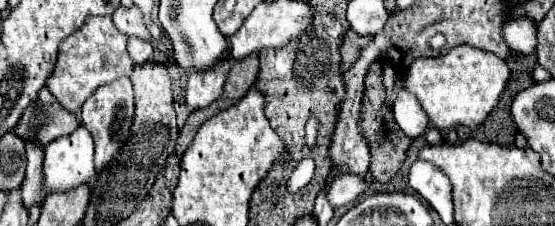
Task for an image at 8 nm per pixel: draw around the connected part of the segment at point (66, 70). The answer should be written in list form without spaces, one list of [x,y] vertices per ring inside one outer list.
[[[88,17],[80,29],[76,29],[70,37],[60,43],[60,53],[56,61],[56,69],[48,79],[46,87],[58,99],[60,107],[80,117],[80,107],[84,101],[108,81],[114,81],[122,75],[132,75],[134,61],[126,51],[128,37],[120,33],[112,21],[112,17]]]

